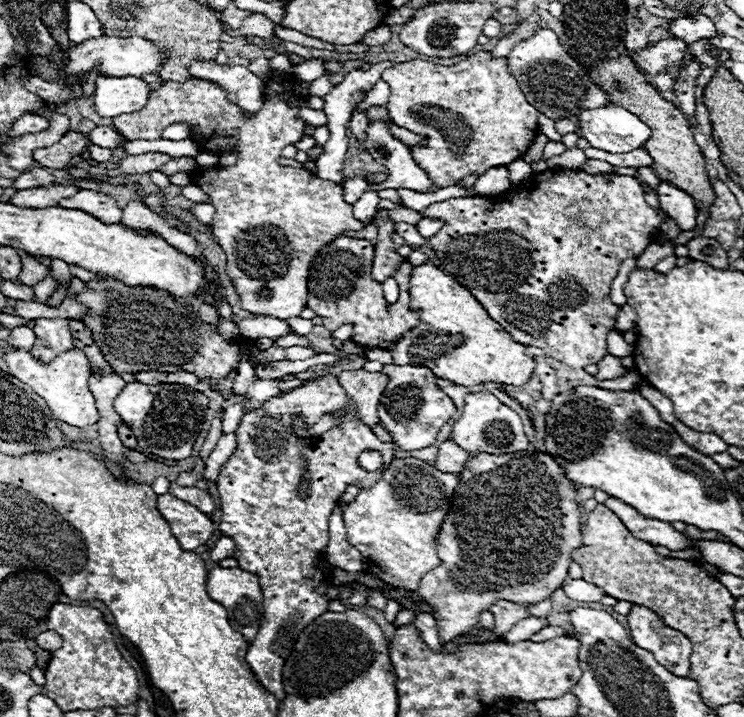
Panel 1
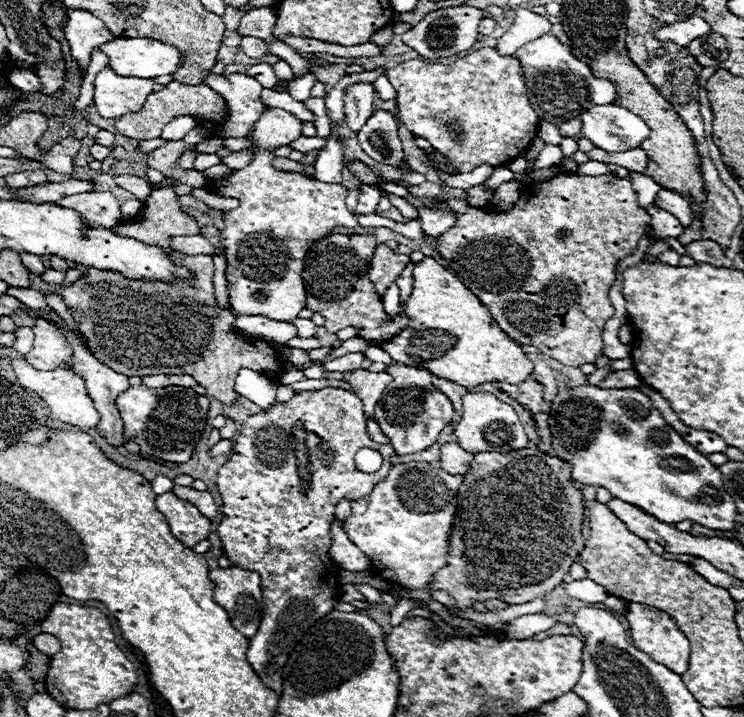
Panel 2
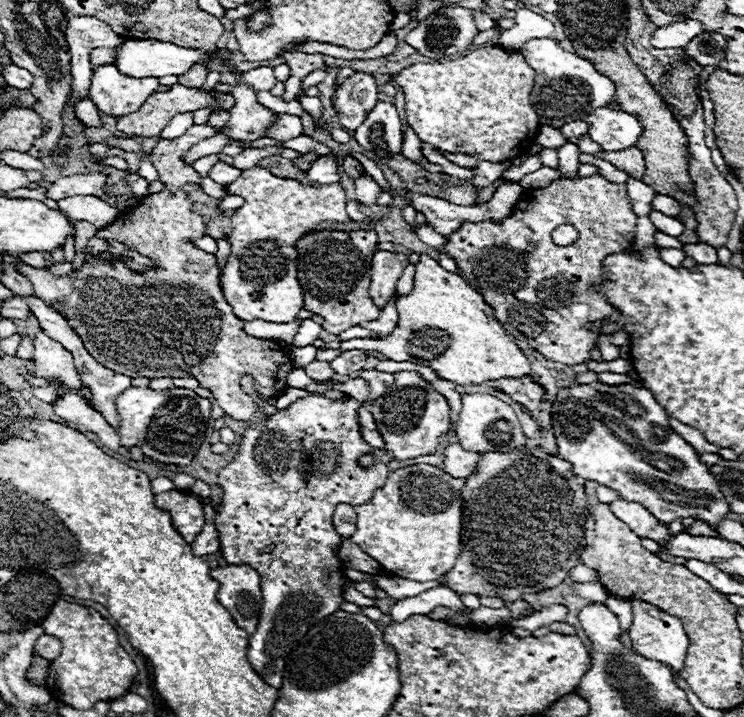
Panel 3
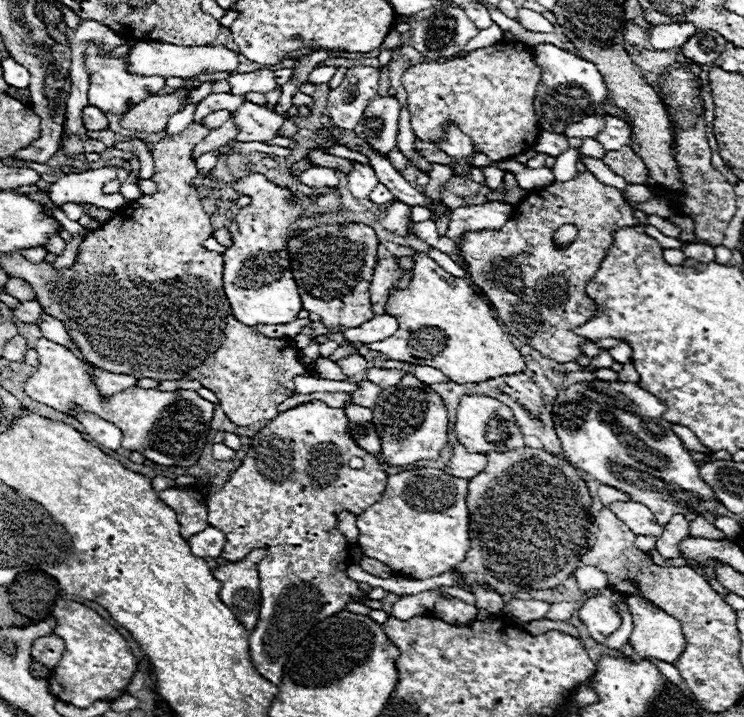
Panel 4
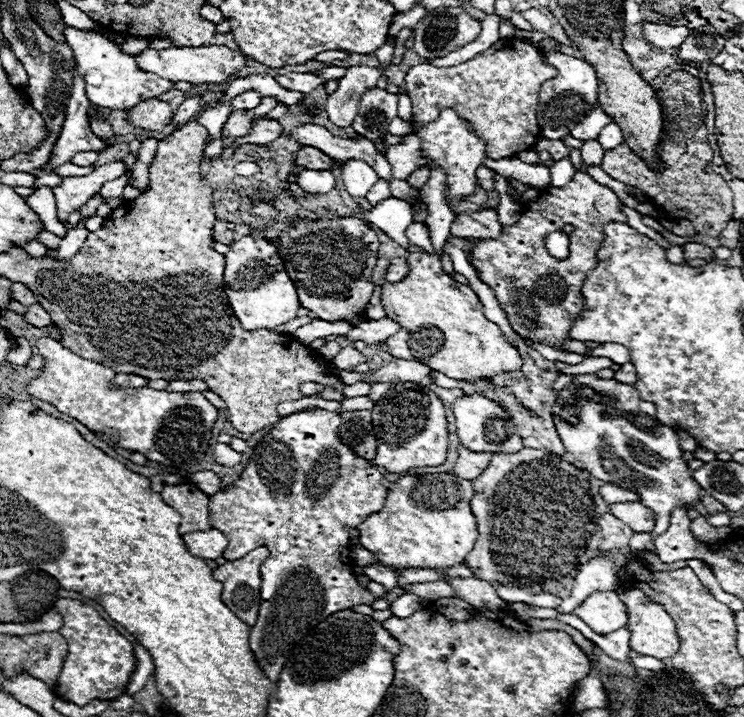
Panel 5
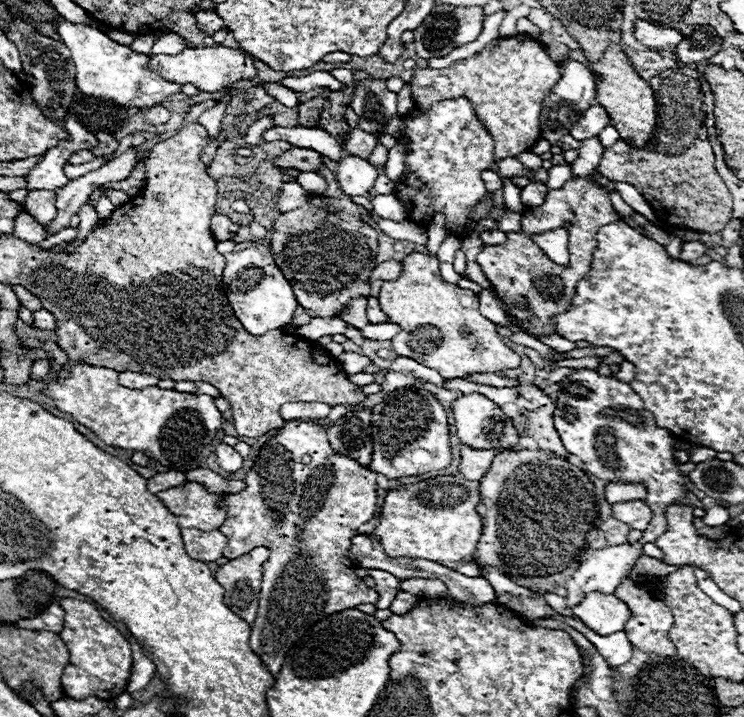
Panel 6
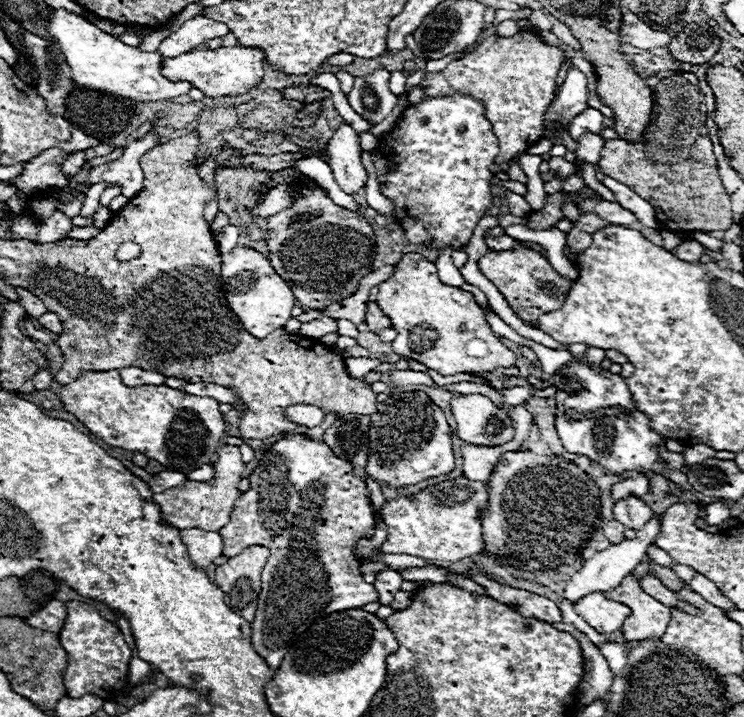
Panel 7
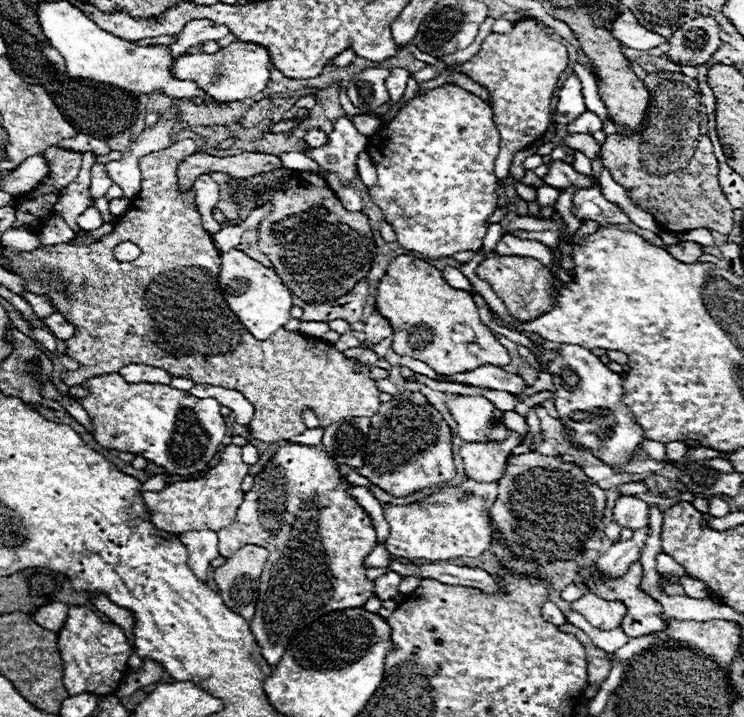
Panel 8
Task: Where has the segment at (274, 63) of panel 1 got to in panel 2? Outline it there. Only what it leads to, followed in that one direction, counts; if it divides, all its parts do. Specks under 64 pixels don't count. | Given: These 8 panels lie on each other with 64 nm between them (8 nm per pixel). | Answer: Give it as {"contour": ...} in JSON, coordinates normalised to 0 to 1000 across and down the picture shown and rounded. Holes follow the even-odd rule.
{"contour":[[[379,82],[368,89],[368,103],[371,103],[374,112],[386,114],[394,112],[392,96],[388,89]]]}

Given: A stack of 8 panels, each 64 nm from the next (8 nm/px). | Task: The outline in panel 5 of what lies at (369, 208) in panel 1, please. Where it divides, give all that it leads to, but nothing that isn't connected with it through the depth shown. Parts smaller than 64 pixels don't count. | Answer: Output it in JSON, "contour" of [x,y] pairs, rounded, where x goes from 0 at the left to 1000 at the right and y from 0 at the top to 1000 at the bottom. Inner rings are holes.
{"contour":[[[465,223],[457,237],[462,265],[476,276],[492,273],[495,265],[508,254],[508,243],[503,240],[503,234],[487,223]]]}

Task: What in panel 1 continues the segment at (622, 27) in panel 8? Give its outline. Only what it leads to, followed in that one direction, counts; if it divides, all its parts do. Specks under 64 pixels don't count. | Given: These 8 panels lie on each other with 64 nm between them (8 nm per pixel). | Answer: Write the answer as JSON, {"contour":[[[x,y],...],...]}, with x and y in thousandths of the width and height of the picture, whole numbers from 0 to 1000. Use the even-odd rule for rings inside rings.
{"contour":[[[927,22],[927,25],[911,25],[901,33],[901,47],[906,53],[919,56],[922,61],[930,61],[941,53],[957,53],[962,50],[962,39],[954,25],[949,22]]]}

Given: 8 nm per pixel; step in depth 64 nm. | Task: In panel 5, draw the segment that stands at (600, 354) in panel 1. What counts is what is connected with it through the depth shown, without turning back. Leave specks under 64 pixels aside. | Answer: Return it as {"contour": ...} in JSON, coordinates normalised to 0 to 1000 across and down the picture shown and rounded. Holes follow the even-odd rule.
{"contour":[[[774,240],[755,262],[734,259],[720,282],[702,290],[699,310],[675,318],[667,338],[640,335],[632,365],[642,377],[645,391],[664,404],[683,449],[699,469],[750,488],[755,488],[755,474],[766,474],[763,455],[782,432],[780,402],[788,382],[801,371],[801,349],[812,329],[809,318],[817,310],[841,310],[841,301],[833,296],[831,273],[820,262],[804,257],[793,243]],[[758,312],[772,315],[766,326],[766,357],[761,363],[747,363],[734,351],[731,332],[739,324],[755,321]]]}

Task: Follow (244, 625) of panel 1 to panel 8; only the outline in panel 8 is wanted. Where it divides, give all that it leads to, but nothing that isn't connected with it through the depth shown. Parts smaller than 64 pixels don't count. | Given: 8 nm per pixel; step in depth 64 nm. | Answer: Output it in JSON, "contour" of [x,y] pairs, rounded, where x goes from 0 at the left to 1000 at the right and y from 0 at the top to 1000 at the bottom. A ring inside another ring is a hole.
{"contour":[[[333,759],[317,767],[317,773],[288,795],[288,812],[296,823],[298,840],[331,865],[341,859],[349,801],[358,778],[360,767]]]}

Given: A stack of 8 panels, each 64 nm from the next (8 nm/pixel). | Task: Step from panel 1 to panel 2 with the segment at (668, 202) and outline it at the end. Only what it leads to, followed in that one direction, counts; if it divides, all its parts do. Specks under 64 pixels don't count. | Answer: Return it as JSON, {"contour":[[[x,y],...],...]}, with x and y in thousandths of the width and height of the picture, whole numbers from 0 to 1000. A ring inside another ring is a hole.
{"contour":[[[890,265],[887,268],[887,285],[882,285],[882,287],[895,293],[895,296],[901,296],[906,304],[911,304],[919,318],[927,315],[930,293],[927,293],[927,285],[914,271],[901,268],[901,265]]]}

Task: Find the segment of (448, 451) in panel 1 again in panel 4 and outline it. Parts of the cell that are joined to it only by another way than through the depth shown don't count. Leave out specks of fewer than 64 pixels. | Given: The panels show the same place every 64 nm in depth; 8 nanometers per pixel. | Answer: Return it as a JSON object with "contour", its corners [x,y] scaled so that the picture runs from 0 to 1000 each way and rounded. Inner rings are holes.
{"contour":[[[613,619],[608,625],[608,642],[602,647],[602,661],[613,664],[613,667],[637,667],[640,661],[645,661],[645,656],[651,656],[656,639],[653,633],[637,633],[637,630],[629,630],[621,619]]]}

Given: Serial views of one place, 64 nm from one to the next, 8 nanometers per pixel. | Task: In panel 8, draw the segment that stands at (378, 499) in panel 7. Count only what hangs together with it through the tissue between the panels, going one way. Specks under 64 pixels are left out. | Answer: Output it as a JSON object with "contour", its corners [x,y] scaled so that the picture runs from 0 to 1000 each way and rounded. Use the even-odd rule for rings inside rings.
{"contour":[[[458,647],[456,653],[457,657],[468,665],[472,674],[481,678],[493,679],[495,682],[499,682],[501,679],[501,675],[493,667],[489,667],[487,662],[481,661],[469,650]]]}

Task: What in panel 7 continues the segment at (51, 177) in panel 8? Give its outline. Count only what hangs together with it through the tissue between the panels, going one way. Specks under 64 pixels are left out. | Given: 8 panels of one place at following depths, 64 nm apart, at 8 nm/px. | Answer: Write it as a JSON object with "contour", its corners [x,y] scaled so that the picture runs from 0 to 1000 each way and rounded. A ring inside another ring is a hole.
{"contour":[[[97,212],[97,215],[91,215],[89,223],[83,226],[86,245],[94,251],[97,245],[105,243],[105,237],[110,234],[110,229],[113,229],[113,212]]]}

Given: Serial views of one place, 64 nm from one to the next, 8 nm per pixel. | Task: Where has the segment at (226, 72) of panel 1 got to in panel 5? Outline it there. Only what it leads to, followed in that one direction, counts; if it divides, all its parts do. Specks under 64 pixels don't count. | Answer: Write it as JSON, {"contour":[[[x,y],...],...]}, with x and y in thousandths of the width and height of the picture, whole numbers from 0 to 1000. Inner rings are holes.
{"contour":[[[347,165],[339,179],[336,179],[336,187],[333,190],[325,190],[325,192],[317,192],[317,201],[363,201],[368,195],[374,195],[379,190],[382,179],[376,176],[374,167],[355,167],[355,165]]]}

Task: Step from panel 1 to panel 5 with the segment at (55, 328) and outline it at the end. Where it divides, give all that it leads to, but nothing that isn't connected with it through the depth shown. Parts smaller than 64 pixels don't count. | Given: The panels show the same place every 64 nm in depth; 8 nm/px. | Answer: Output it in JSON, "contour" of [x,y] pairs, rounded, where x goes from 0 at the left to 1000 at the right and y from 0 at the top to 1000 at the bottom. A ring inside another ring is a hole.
{"contour":[[[54,471],[48,477],[48,483],[51,483],[54,497],[59,497],[62,510],[59,510],[56,522],[48,530],[43,530],[43,536],[38,538],[38,550],[43,550],[46,555],[67,561],[83,577],[102,583],[105,589],[110,589],[113,594],[118,594],[126,603],[142,603],[148,597],[159,600],[161,625],[188,630],[199,642],[215,644],[220,650],[250,656],[250,653],[266,647],[277,636],[282,611],[285,611],[282,603],[290,591],[293,572],[274,555],[274,550],[269,550],[269,547],[245,550],[245,547],[223,547],[223,544],[207,544],[207,541],[153,541],[151,529],[156,520],[152,516],[129,508],[129,505],[105,499],[102,494],[94,494],[94,488],[86,485],[78,474]]]}

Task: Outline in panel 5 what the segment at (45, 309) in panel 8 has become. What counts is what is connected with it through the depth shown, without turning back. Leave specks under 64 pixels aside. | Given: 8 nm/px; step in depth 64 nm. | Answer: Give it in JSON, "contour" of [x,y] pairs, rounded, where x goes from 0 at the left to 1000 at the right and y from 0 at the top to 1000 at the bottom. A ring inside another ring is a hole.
{"contour":[[[16,396],[16,416],[24,418],[27,424],[32,424],[32,427],[48,424],[48,413],[32,396]]]}

